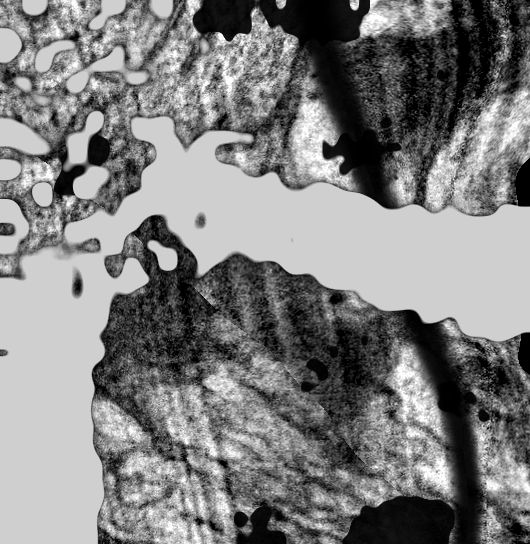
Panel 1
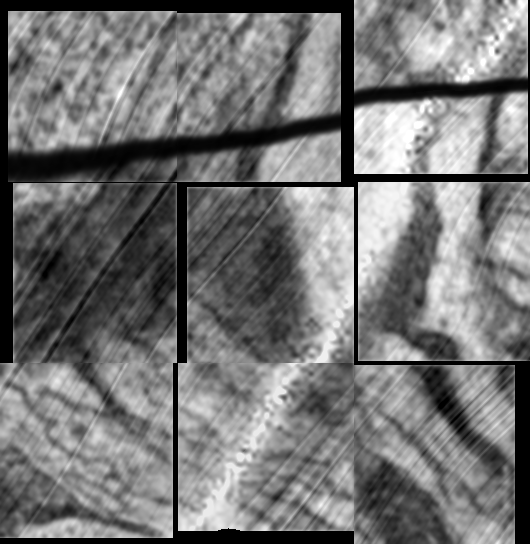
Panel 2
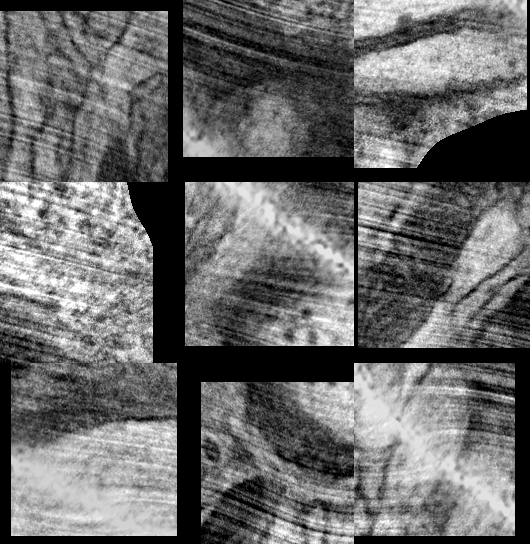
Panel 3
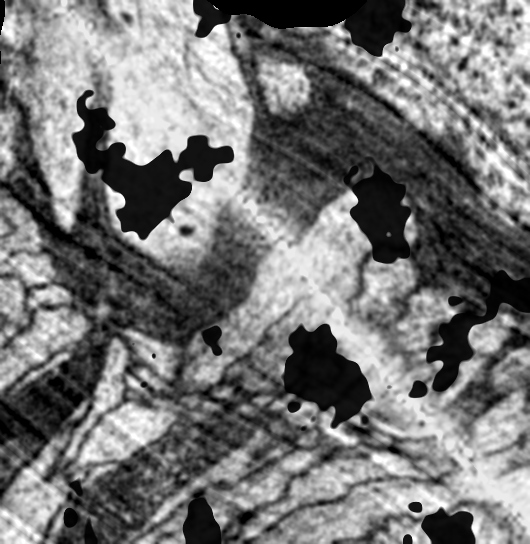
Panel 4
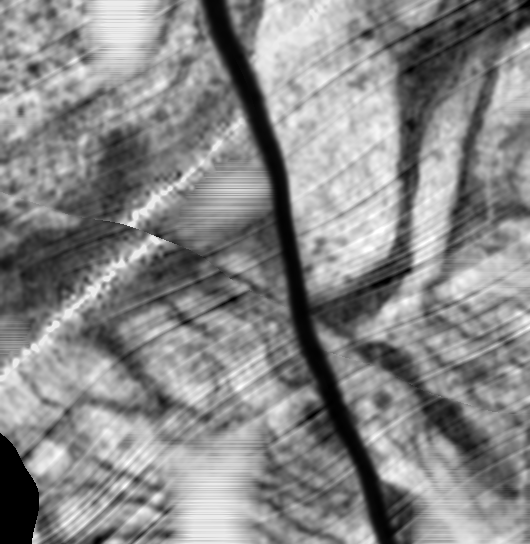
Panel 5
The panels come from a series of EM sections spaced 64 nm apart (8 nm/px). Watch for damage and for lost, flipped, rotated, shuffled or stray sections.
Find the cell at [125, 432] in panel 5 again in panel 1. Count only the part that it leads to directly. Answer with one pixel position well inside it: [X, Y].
[194, 494]

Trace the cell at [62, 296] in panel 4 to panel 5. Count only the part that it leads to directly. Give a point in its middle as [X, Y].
[469, 324]

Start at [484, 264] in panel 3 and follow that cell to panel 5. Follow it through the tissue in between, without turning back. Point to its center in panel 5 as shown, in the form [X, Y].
[378, 455]

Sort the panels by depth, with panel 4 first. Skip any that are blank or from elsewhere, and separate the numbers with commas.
4, 3, 5, 2, 1

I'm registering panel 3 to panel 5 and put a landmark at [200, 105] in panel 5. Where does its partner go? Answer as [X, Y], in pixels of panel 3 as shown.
[17, 334]

